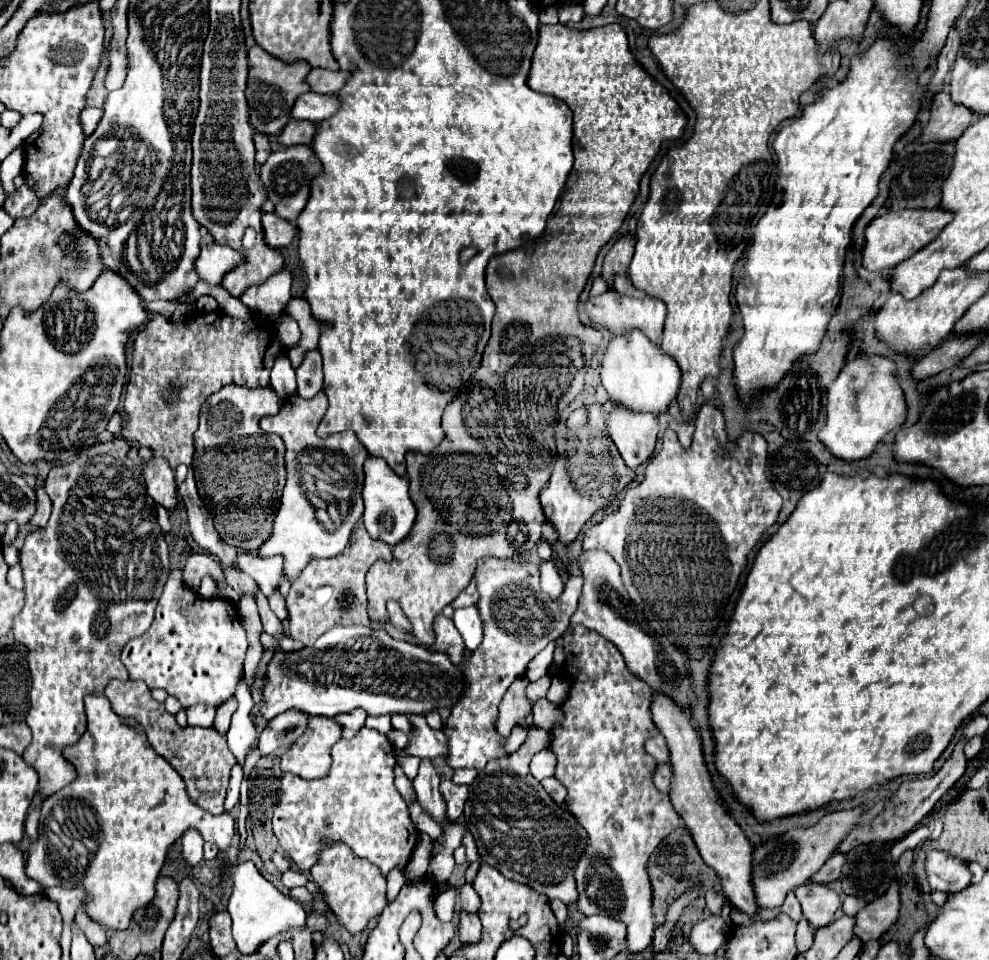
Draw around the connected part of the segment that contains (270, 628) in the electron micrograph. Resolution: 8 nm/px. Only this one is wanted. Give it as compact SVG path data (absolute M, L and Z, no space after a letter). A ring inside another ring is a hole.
M257 588L256 603L258 606L259 615L261 618L263 630L269 632L271 636L283 636L283 626L281 620L275 616L275 612L271 610L268 599L265 597L259 588ZM279 626L279 628L277 628Z

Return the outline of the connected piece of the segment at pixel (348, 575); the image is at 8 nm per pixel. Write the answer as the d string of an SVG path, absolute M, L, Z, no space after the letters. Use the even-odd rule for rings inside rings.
M357 526L353 530L353 538L349 540L349 546L341 554L329 560L309 562L309 566L301 572L301 578L291 584L291 590L285 596L287 612L289 612L287 616L289 636L303 642L303 646L311 646L325 630L329 630L335 624L369 626L371 620L367 616L365 574L371 564L389 558L391 558L391 546L381 540L369 538L367 530L363 526Z

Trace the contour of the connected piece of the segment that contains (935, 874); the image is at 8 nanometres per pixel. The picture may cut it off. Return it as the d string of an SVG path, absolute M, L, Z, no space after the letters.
M929 850L925 858L925 870L927 870L927 882L933 890L941 892L957 892L969 886L971 882L971 870L965 862L957 860L949 852L941 850Z

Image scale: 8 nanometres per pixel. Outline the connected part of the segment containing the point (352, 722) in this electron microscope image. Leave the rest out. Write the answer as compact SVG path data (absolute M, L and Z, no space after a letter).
M357 708L357 710L345 712L345 714L337 714L333 720L335 720L335 722L341 726L341 728L343 728L341 736L343 736L343 738L351 738L353 734L357 734L357 730L359 730L359 728L363 728L365 718L367 718L365 710Z

